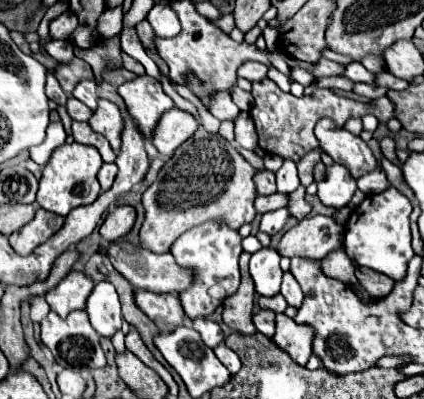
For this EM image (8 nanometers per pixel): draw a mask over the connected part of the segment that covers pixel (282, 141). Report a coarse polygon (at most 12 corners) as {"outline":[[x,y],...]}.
{"outline":[[267,77],[253,81],[259,147],[299,161],[319,147],[323,117],[395,117],[387,97],[375,105],[331,89],[295,97]]}

